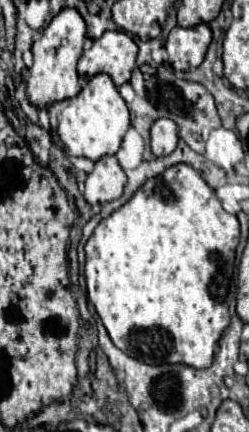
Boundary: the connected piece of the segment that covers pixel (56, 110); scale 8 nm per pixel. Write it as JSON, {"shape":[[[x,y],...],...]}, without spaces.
{"shape":[[[104,73],[90,77],[90,81],[76,97],[52,103],[48,107],[48,113],[50,117],[56,117],[56,135],[62,151],[74,157],[84,155],[90,161],[98,161],[106,155],[116,155],[122,137],[130,127],[130,111],[112,79]]]}

